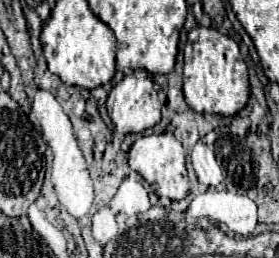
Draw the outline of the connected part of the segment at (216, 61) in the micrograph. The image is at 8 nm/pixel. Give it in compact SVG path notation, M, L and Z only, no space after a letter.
M195 27L187 35L191 45L191 63L185 63L185 99L191 109L199 113L217 113L217 115L235 115L247 105L249 99L249 77L247 65L239 53L239 45L221 35L217 29Z

